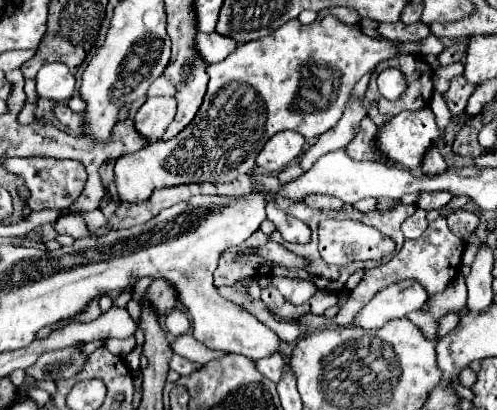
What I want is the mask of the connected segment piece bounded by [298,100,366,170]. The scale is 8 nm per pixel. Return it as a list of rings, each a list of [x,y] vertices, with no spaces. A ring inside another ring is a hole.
[[[356,100],[356,102],[350,102],[340,118],[340,122],[324,132],[322,136],[318,136],[316,144],[306,150],[300,158],[298,158],[298,164],[302,170],[308,170],[316,158],[320,158],[322,154],[330,152],[330,150],[340,150],[340,148],[346,148],[348,142],[358,134],[358,128],[360,128],[360,120],[366,116],[366,110],[362,106],[362,100]]]

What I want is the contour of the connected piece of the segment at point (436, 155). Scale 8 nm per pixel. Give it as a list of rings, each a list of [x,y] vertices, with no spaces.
[[[432,150],[432,154],[428,154],[428,158],[424,158],[424,166],[420,166],[420,170],[426,174],[426,176],[436,176],[436,174],[442,174],[448,170],[442,154],[438,150]]]

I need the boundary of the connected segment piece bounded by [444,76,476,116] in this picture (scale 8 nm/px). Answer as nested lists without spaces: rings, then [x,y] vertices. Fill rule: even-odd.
[[[454,76],[454,78],[450,80],[450,88],[446,90],[444,98],[446,98],[446,102],[448,102],[448,108],[450,108],[452,116],[464,112],[466,102],[468,102],[470,94],[474,92],[474,88],[476,88],[476,86],[468,84],[464,76]]]

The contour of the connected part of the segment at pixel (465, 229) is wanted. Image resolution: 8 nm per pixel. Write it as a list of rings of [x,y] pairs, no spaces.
[[[454,210],[448,214],[448,228],[466,240],[478,228],[478,216],[468,210]]]

